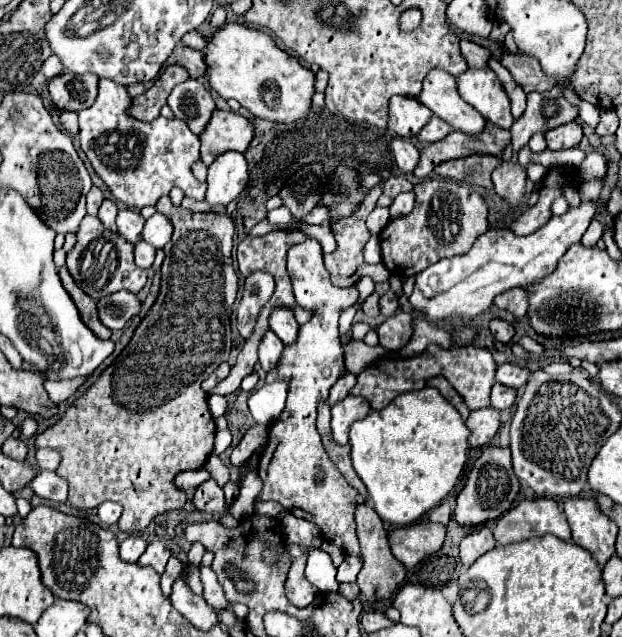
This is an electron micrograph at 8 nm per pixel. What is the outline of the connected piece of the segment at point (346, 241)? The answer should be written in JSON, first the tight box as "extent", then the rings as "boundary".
{"extent":[325,186,391,286],"boundary":[[[381,186],[371,188],[371,190],[367,192],[367,196],[365,196],[361,208],[359,208],[353,216],[343,218],[343,220],[339,220],[337,224],[335,224],[335,222],[331,224],[331,226],[333,226],[333,236],[335,236],[335,240],[337,240],[337,250],[335,250],[333,254],[325,254],[325,266],[327,266],[329,274],[331,274],[333,284],[353,286],[353,284],[357,284],[357,280],[359,280],[361,276],[369,276],[369,278],[373,278],[373,282],[383,282],[383,280],[387,280],[387,278],[391,276],[391,274],[387,272],[387,268],[383,268],[383,264],[371,266],[371,264],[365,264],[365,260],[363,260],[365,240],[369,240],[369,230],[367,230],[367,226],[365,226],[365,218],[367,218],[369,212],[375,208],[379,196],[381,196]]]}

